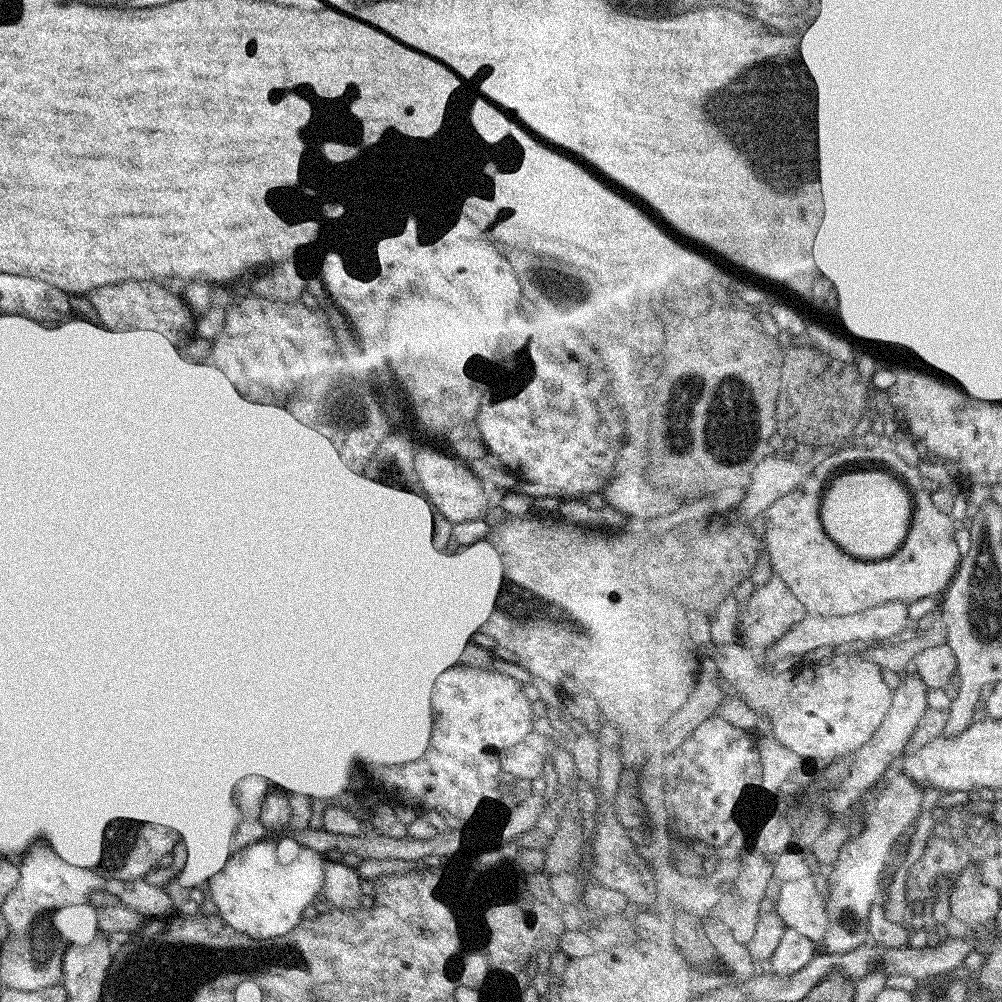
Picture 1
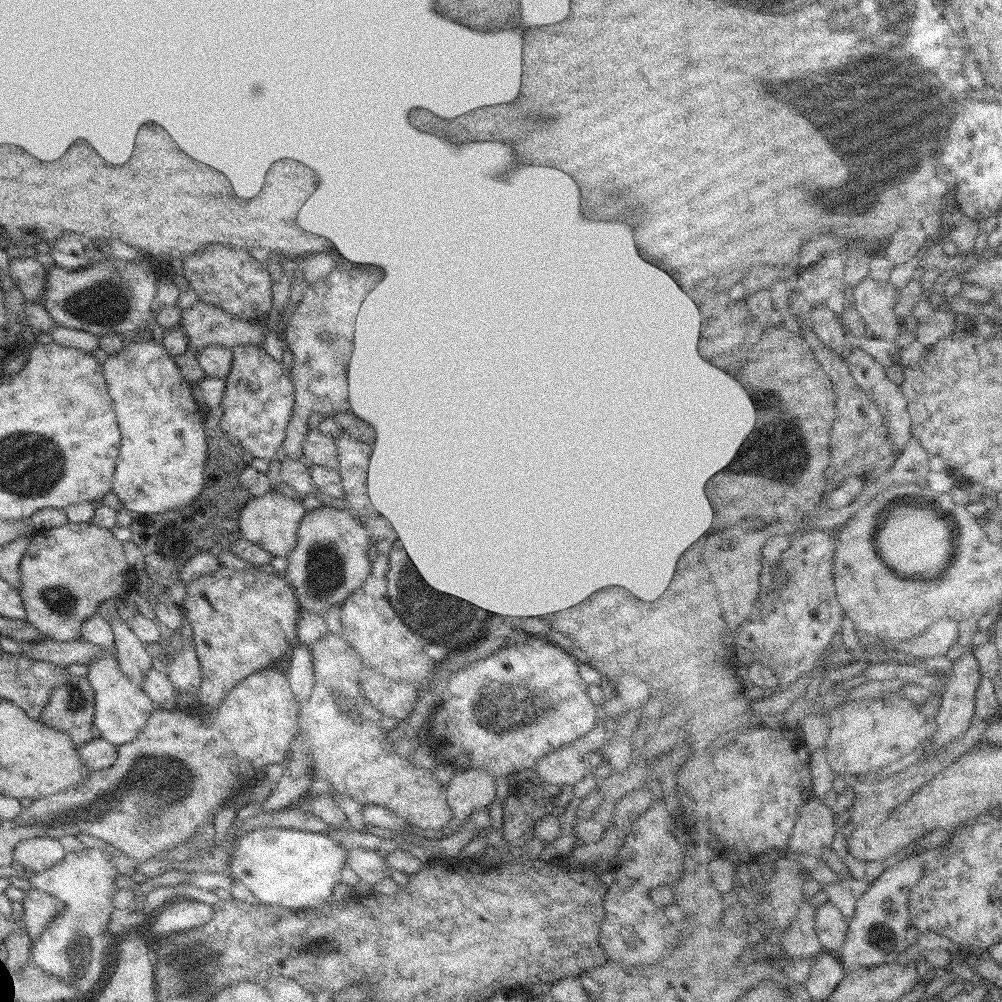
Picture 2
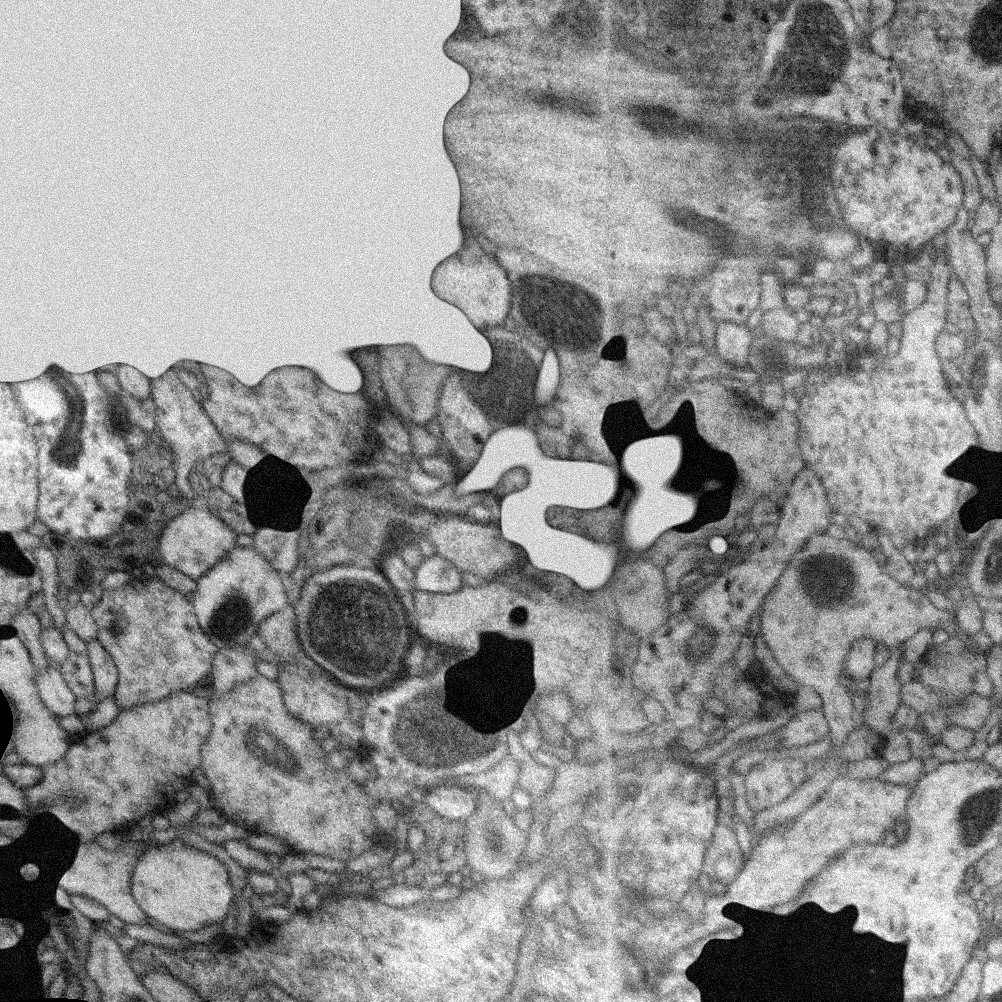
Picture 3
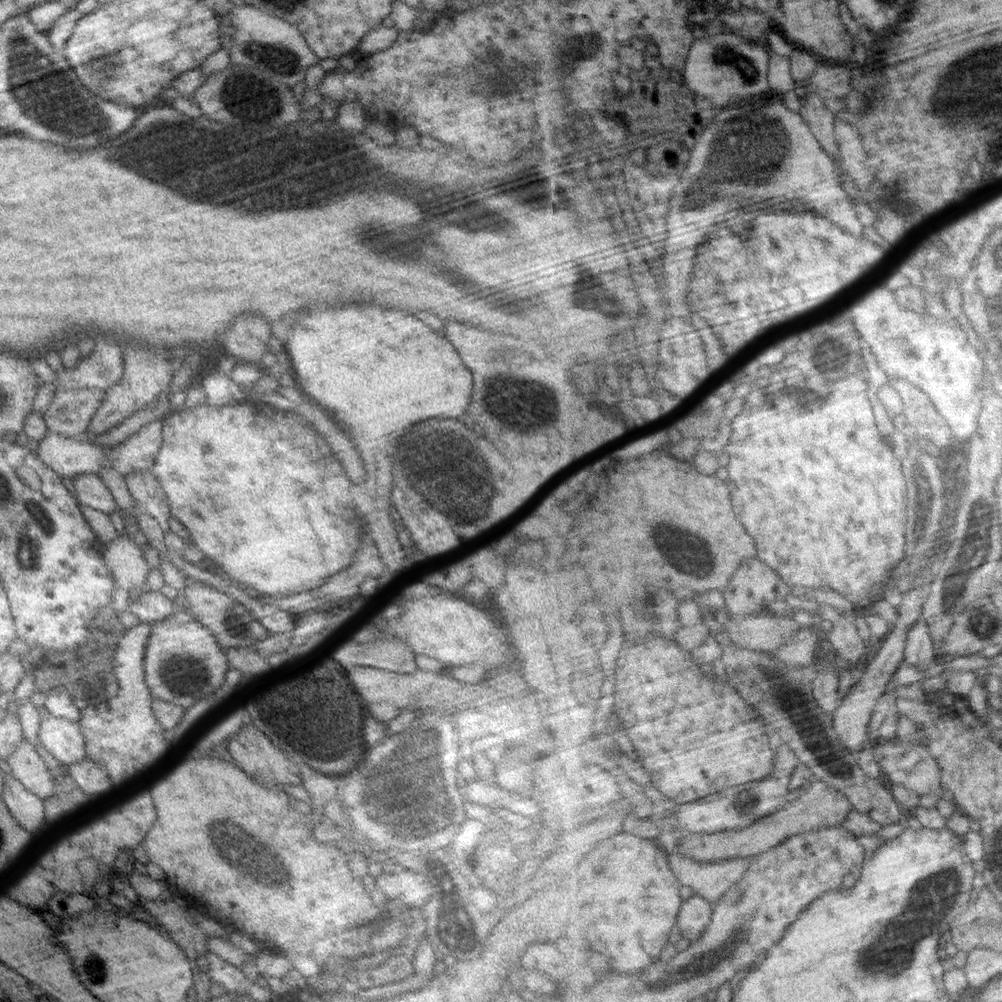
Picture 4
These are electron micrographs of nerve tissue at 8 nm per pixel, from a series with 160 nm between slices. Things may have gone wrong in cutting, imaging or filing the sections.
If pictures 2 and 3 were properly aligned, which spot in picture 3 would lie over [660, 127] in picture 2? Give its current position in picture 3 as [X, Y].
[583, 165]

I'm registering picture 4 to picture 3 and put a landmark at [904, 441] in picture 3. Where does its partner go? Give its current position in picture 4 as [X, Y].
[847, 499]

